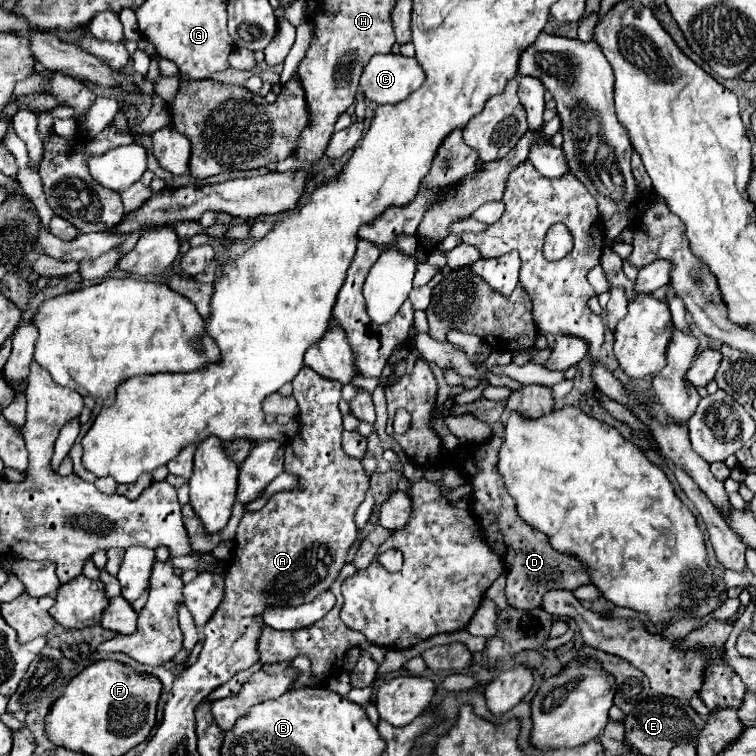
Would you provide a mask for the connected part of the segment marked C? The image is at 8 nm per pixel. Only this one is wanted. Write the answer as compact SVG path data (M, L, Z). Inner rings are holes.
M375 54L361 74L361 90L375 104L397 104L415 92L425 72L415 58L401 54Z

